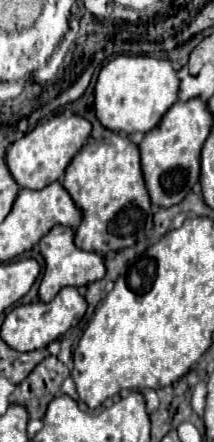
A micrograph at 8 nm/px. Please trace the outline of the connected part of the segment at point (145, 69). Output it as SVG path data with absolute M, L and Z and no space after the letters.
M121 54L113 58L99 72L95 84L95 116L97 120L113 132L151 132L161 116L177 102L179 98L179 76L173 64L165 58L152 55Z

